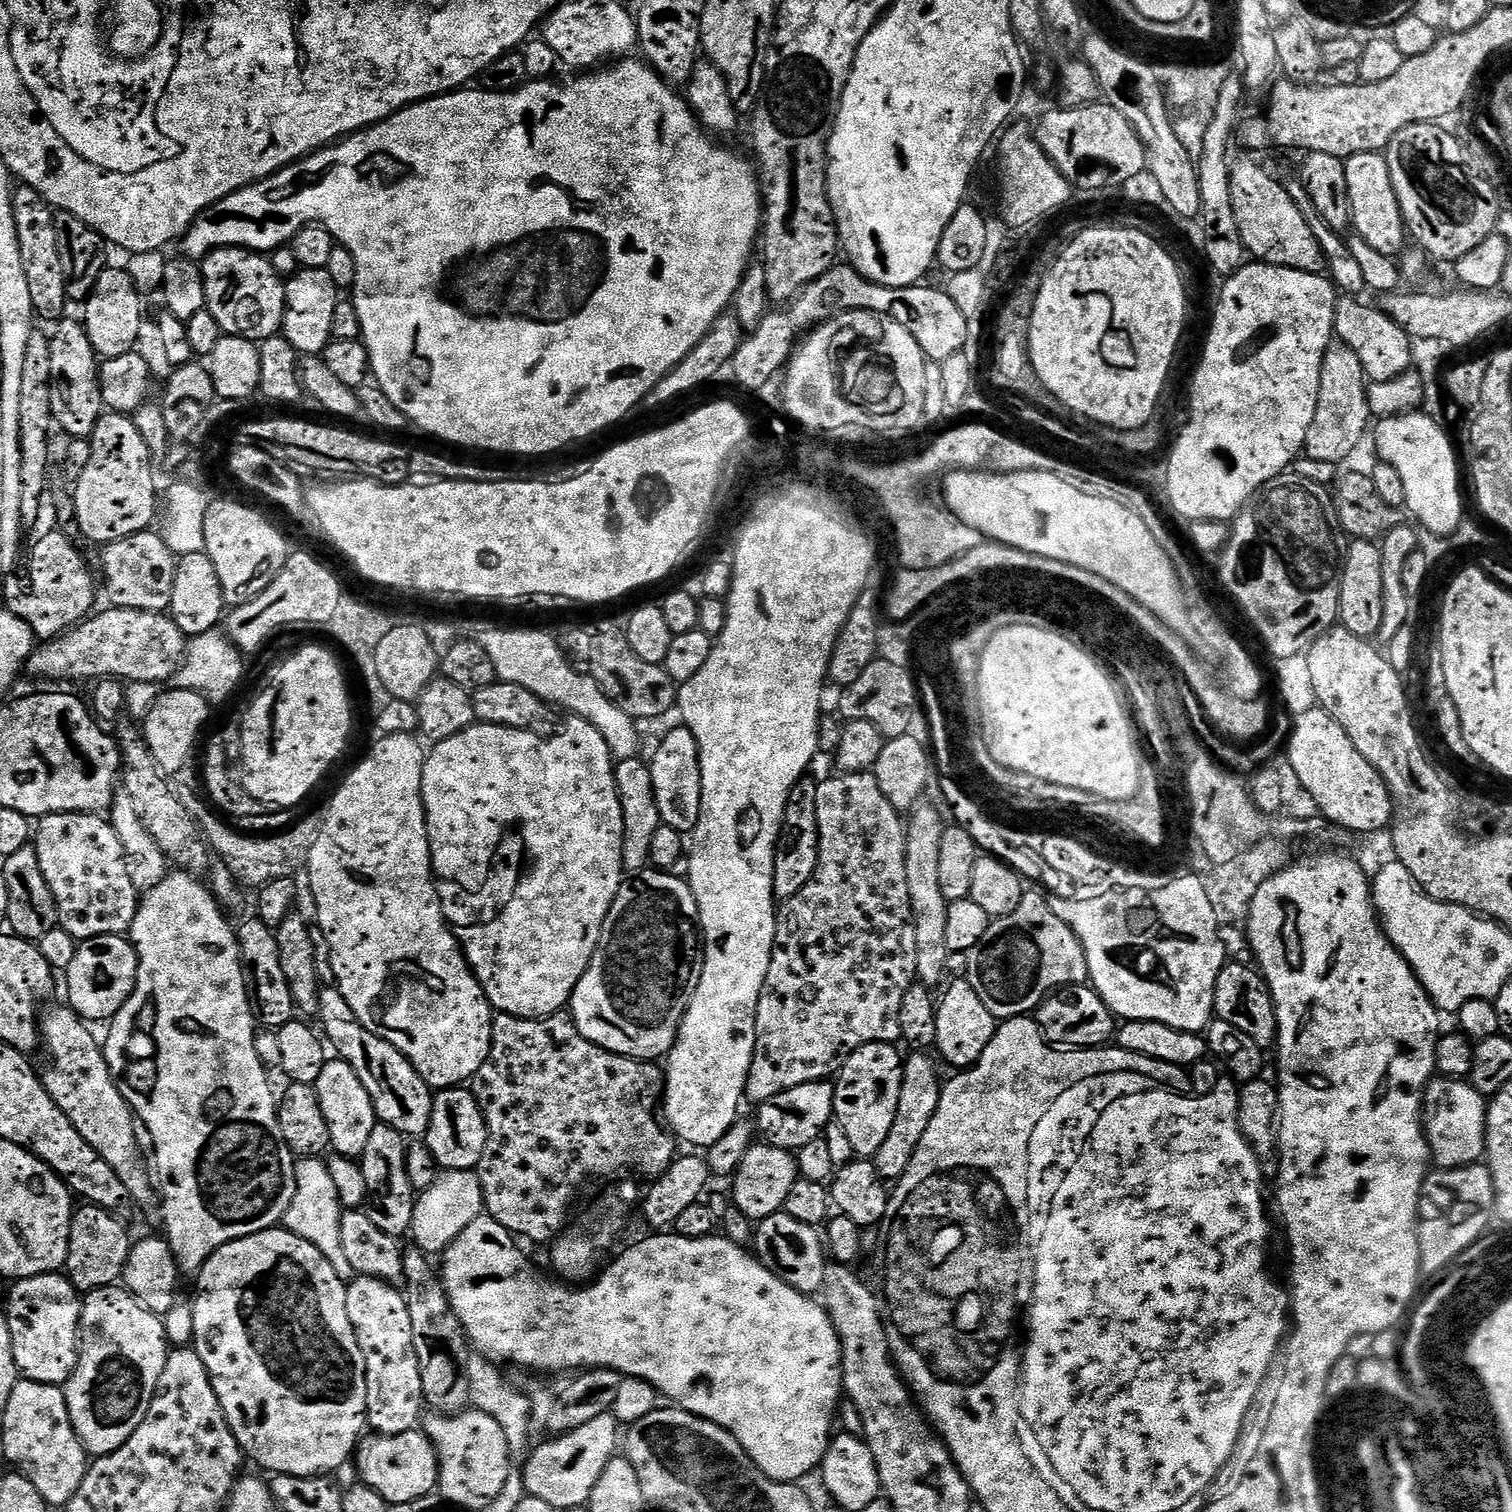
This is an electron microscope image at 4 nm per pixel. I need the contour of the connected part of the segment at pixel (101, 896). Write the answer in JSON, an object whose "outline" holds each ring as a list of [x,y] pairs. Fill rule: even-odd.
{"outline":[[[52,812],[35,825],[34,847],[58,906],[59,927],[64,928],[66,934],[83,942],[99,936],[124,936],[131,929],[138,907],[138,893],[134,882],[130,882],[128,860],[124,857],[122,842],[118,842],[118,834],[114,834],[111,823],[103,815],[91,812]]]}

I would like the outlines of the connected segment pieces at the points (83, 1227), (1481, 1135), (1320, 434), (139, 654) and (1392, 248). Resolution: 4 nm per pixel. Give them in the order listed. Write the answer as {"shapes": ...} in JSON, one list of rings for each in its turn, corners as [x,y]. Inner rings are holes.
{"shapes":[[[[85,1203],[80,1207],[72,1214],[66,1275],[77,1292],[87,1294],[99,1288],[111,1288],[123,1277],[134,1240],[128,1237],[128,1228],[117,1213],[107,1212],[96,1204]]],[[[1436,1078],[1424,1090],[1424,1135],[1428,1138],[1430,1160],[1437,1169],[1465,1168],[1485,1159],[1488,1146],[1488,1105],[1486,1097],[1464,1078]]],[[[1333,342],[1322,358],[1322,374],[1318,386],[1318,410],[1314,410],[1314,422],[1306,434],[1303,455],[1319,462],[1336,463],[1339,466],[1354,454],[1354,448],[1369,431],[1368,420],[1373,419],[1368,404],[1369,381],[1362,370],[1362,361],[1350,346]]],[[[106,607],[105,612],[97,611],[87,619],[69,628],[55,640],[41,643],[33,651],[26,665],[27,675],[37,676],[40,680],[89,680],[97,678],[119,678],[125,682],[146,682],[157,686],[163,680],[171,681],[180,669],[186,655],[186,637],[178,630],[171,615],[163,612],[144,612],[142,609]]],[[[1359,152],[1347,157],[1346,186],[1350,186],[1350,206],[1352,207],[1352,228],[1355,235],[1370,242],[1379,254],[1396,258],[1405,251],[1410,237],[1404,227],[1404,215],[1398,198],[1394,194],[1394,182],[1390,182],[1390,166],[1387,155],[1379,152]]]]}

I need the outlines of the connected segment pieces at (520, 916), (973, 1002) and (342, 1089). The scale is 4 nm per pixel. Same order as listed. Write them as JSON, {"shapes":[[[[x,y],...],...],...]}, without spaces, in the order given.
{"shapes":[[[[572,716],[569,724],[557,736],[547,740],[539,736],[539,731],[527,728],[507,728],[493,724],[471,724],[466,730],[454,734],[454,738],[446,738],[435,745],[433,752],[427,753],[422,770],[422,798],[424,812],[428,815],[428,841],[432,851],[432,871],[437,877],[448,876],[452,884],[461,884],[464,888],[476,888],[472,892],[472,900],[480,912],[500,912],[489,920],[480,920],[477,924],[468,924],[465,928],[457,927],[455,934],[460,941],[472,972],[478,978],[488,1001],[497,1013],[505,1016],[553,1016],[556,1012],[565,1011],[572,999],[572,992],[578,986],[582,974],[590,966],[596,953],[598,942],[602,938],[602,926],[606,922],[606,914],[610,914],[610,906],[618,894],[620,885],[626,879],[622,862],[622,806],[618,798],[616,785],[616,769],[610,746],[606,746],[606,738],[590,726],[582,718]]],[[[953,979],[949,988],[943,989],[944,997],[939,997],[936,1005],[936,1017],[938,1018],[938,1038],[935,1051],[940,1052],[939,1059],[953,1064],[953,1069],[967,1070],[982,1058],[982,1050],[990,1046],[990,1038],[994,1038],[998,1021],[990,1010],[986,1010],[982,998],[978,998],[976,984],[971,979]]],[[[328,1058],[314,1087],[318,1102],[322,1105],[322,1114],[326,1117],[326,1126],[330,1126],[331,1151],[337,1156],[359,1158],[366,1150],[366,1141],[378,1123],[374,1102],[370,1102],[370,1093],[366,1086],[362,1086],[362,1078],[358,1078],[358,1074],[354,1074],[354,1066],[344,1060]]]]}

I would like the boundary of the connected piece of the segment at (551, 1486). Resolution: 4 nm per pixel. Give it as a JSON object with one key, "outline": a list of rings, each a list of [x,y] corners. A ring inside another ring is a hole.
{"outline":[[[611,1412],[598,1414],[598,1418],[586,1422],[586,1426],[578,1426],[578,1430],[570,1430],[555,1438],[548,1438],[545,1444],[537,1443],[529,1451],[524,1461],[524,1491],[534,1498],[542,1498],[542,1502],[550,1502],[557,1510],[564,1508],[583,1509],[587,1505],[590,1494],[598,1478],[602,1478],[602,1470],[612,1461],[618,1452],[618,1421]]]}

